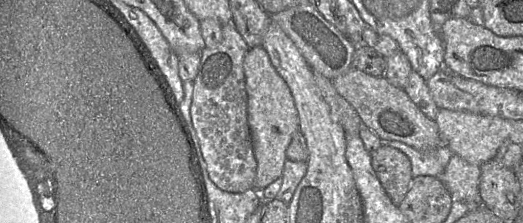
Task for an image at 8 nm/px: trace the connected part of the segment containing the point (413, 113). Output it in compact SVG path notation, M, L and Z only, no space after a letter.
M351 67L345 74L333 79L332 83L337 92L356 110L362 124L381 140L397 140L420 151L442 145L436 122L412 102L404 89L392 85L384 76L375 77Z

